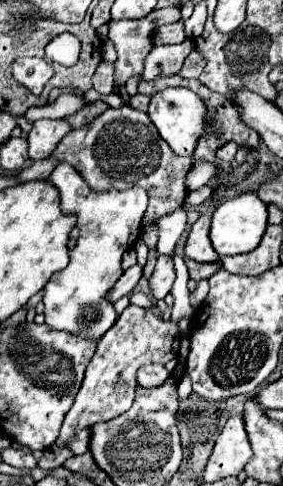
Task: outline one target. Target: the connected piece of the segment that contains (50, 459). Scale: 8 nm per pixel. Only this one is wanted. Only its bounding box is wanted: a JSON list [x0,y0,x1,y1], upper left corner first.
[38,445,70,469]

